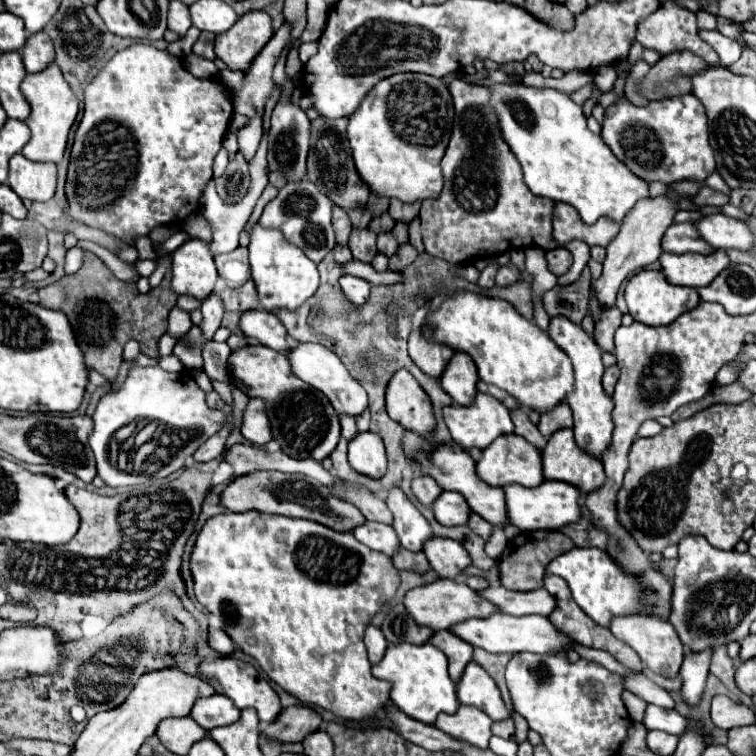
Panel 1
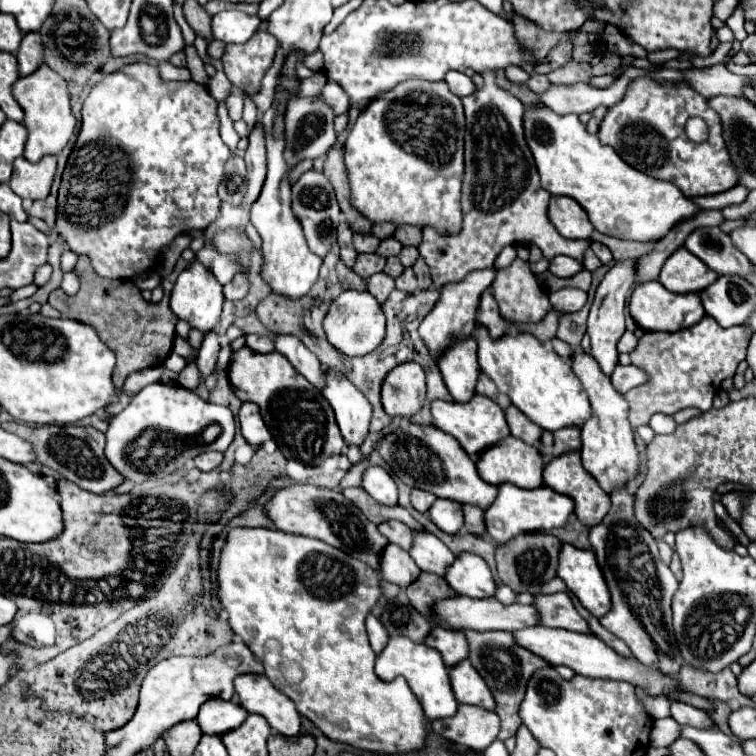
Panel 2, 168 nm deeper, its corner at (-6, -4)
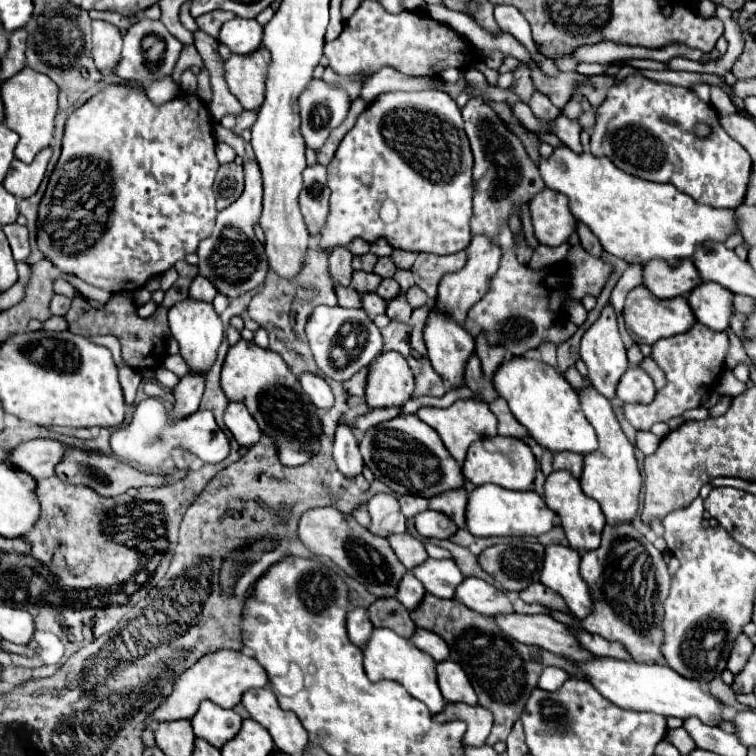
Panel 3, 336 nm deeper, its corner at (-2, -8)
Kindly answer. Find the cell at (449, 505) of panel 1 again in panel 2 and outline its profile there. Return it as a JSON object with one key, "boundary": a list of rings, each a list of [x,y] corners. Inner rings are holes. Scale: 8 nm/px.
{"boundary":[[[437,499],[427,515],[445,533],[457,533],[463,527],[461,505],[451,499]]]}

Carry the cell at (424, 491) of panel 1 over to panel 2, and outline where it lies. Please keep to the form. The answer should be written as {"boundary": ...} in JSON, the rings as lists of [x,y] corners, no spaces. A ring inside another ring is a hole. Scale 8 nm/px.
{"boundary":[[[413,489],[411,491],[411,505],[417,509],[417,511],[421,511],[421,513],[427,513],[429,511],[429,507],[435,503],[435,495],[431,495],[431,493],[427,493],[427,491],[421,491],[421,489]]]}

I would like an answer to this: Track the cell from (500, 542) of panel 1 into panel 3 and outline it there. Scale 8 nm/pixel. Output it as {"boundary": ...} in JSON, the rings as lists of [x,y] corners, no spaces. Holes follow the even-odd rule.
{"boundary":[[[481,485],[469,493],[467,529],[477,537],[509,537],[509,535],[543,535],[555,525],[555,513],[535,491],[511,491],[499,485]]]}

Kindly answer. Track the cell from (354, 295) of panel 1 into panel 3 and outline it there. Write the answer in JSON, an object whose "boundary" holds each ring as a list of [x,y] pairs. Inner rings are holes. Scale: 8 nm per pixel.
{"boundary":[[[339,305],[315,307],[305,331],[319,369],[335,381],[345,381],[359,369],[367,367],[381,353],[383,347],[379,327],[369,319],[369,315],[363,309],[345,309]]]}

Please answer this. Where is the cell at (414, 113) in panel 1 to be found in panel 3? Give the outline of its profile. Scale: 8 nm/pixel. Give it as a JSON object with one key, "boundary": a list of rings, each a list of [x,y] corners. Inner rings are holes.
{"boundary":[[[393,91],[379,95],[359,115],[355,127],[343,137],[335,159],[329,165],[331,213],[321,231],[321,247],[333,249],[361,237],[375,241],[385,237],[393,247],[405,251],[427,251],[451,255],[465,249],[471,241],[471,169],[473,155],[463,131],[463,117],[457,103],[443,91]]]}

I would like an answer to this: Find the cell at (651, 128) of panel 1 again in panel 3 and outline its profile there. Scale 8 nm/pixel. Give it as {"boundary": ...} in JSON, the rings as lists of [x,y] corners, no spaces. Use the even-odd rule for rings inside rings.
{"boundary":[[[629,75],[609,89],[607,99],[597,109],[597,125],[591,133],[591,153],[609,157],[619,169],[639,179],[655,183],[671,183],[681,193],[693,197],[697,203],[711,207],[729,207],[729,209],[741,205],[753,163],[743,145],[731,139],[725,133],[725,129],[719,125],[719,117],[713,105],[703,103],[691,89],[669,83],[657,83],[643,75]],[[699,123],[709,125],[711,133],[707,137],[699,137],[695,133],[695,127]]]}

